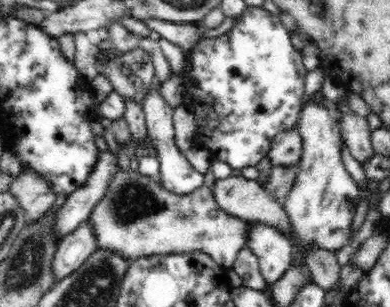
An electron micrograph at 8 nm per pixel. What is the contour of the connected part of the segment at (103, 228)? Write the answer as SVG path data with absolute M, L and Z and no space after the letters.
M119 170L111 178L111 183L102 202L95 208L89 218L95 230L99 250L111 250L121 257L130 260L130 264L139 257L155 254L187 254L187 251L202 251L214 258L221 266L231 268L239 252L247 247L251 236L251 222L231 216L221 210L215 199L211 186L215 182L213 171L204 174L203 186L195 192L179 196L165 190L161 181L142 175L132 170Z

